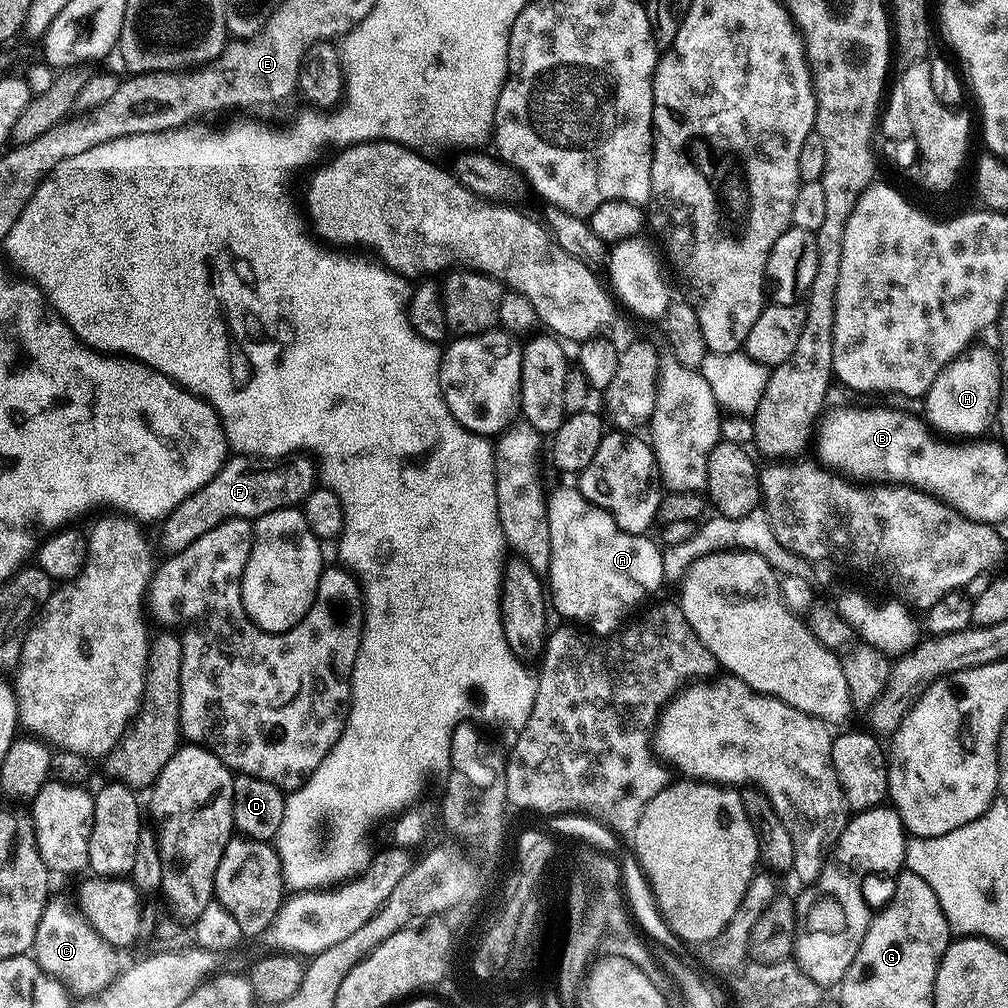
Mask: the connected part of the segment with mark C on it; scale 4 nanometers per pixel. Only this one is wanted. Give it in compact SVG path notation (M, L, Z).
M53 895L49 899L48 905L42 910L42 918L38 922L38 930L34 934L34 942L30 952L38 962L40 969L47 976L53 976L76 998L98 994L118 975L118 967L116 968L117 949L113 948L110 942L106 942L106 938L102 938L102 934L98 934L94 930L94 926L90 926L90 922L86 922L84 915L78 911L75 903L69 897L67 900L64 896Z

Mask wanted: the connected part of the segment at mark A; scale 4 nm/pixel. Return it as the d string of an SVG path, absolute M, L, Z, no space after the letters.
M576 486L554 489L547 497L546 507L550 526L550 566L546 580L550 585L550 604L555 615L557 612L565 616L568 619L565 621L583 626L599 637L619 632L625 621L637 611L635 608L666 584L661 545L655 539L648 540L647 535L635 536L622 530L609 512L590 503Z

